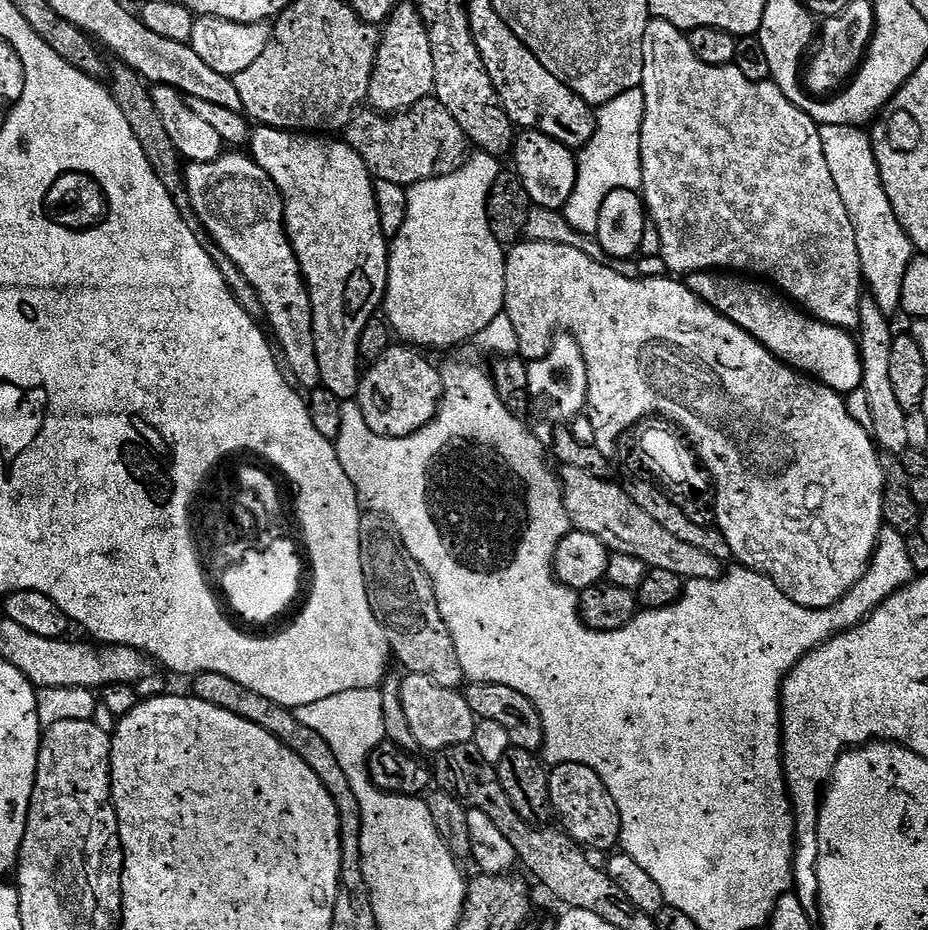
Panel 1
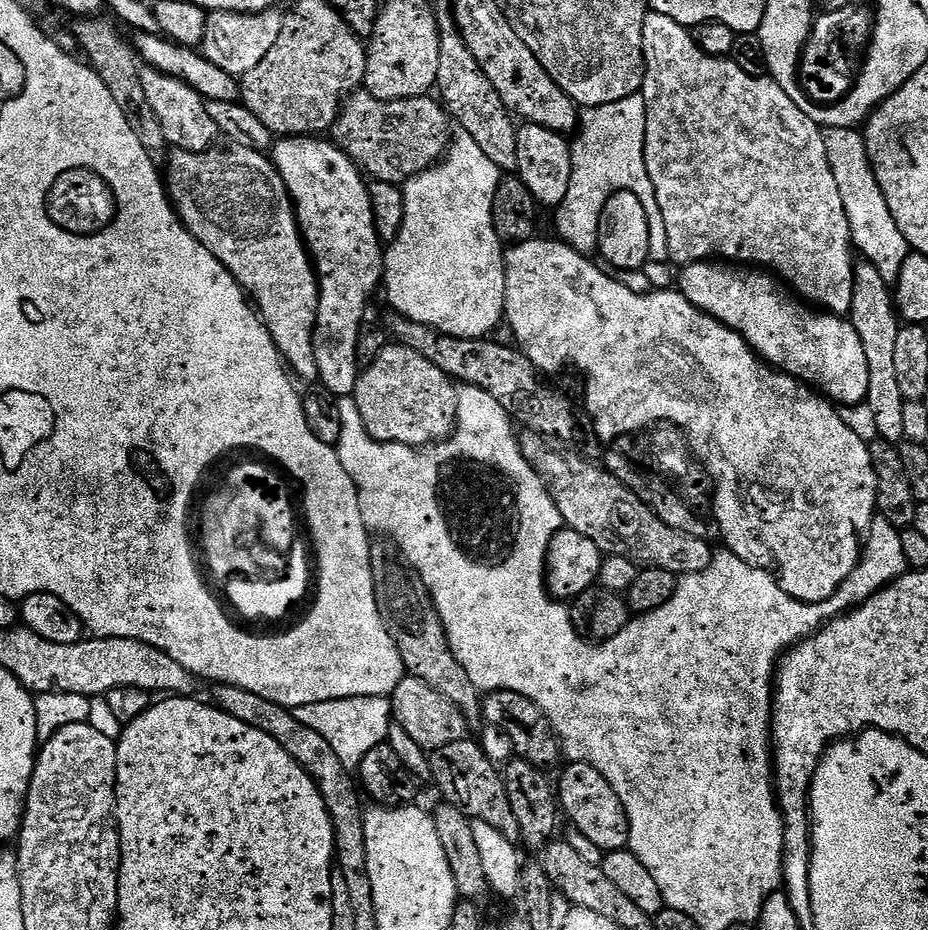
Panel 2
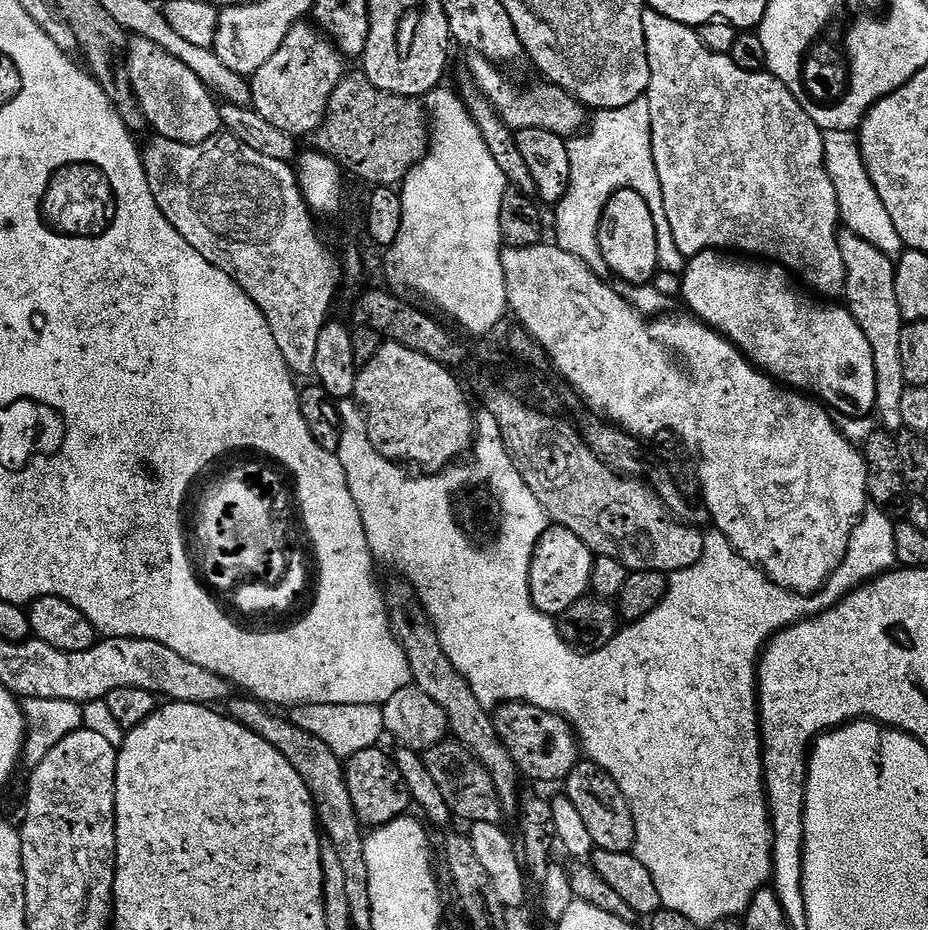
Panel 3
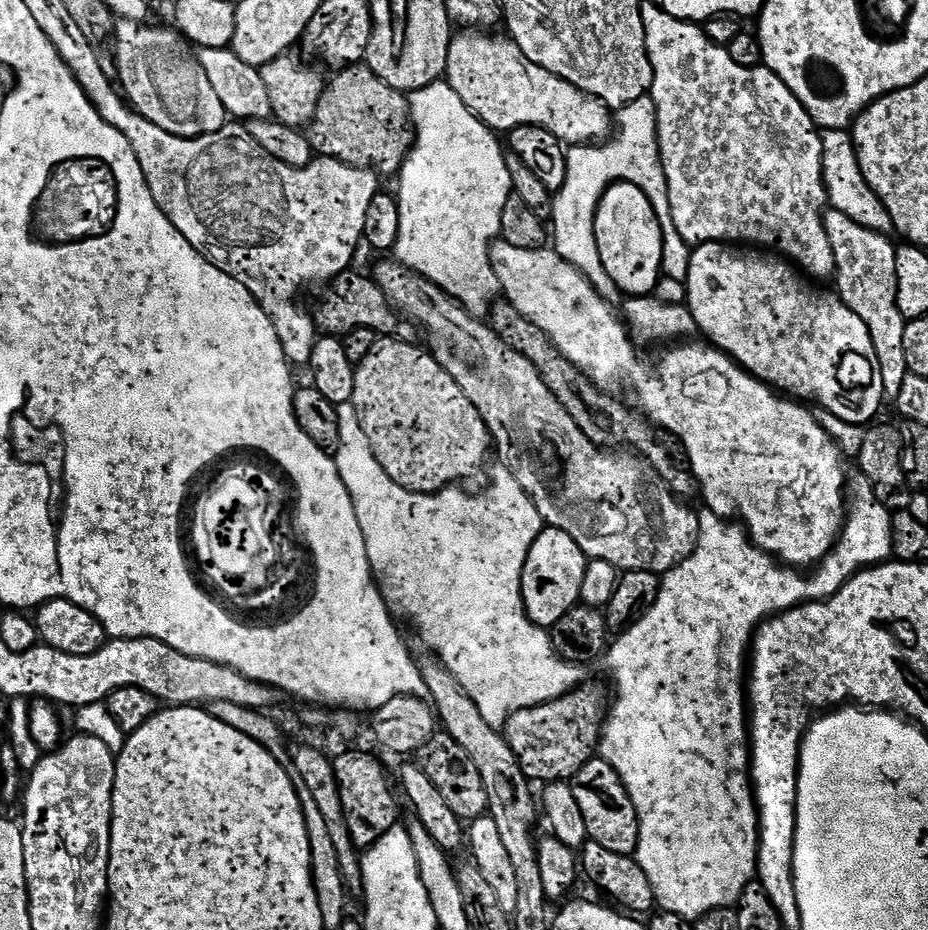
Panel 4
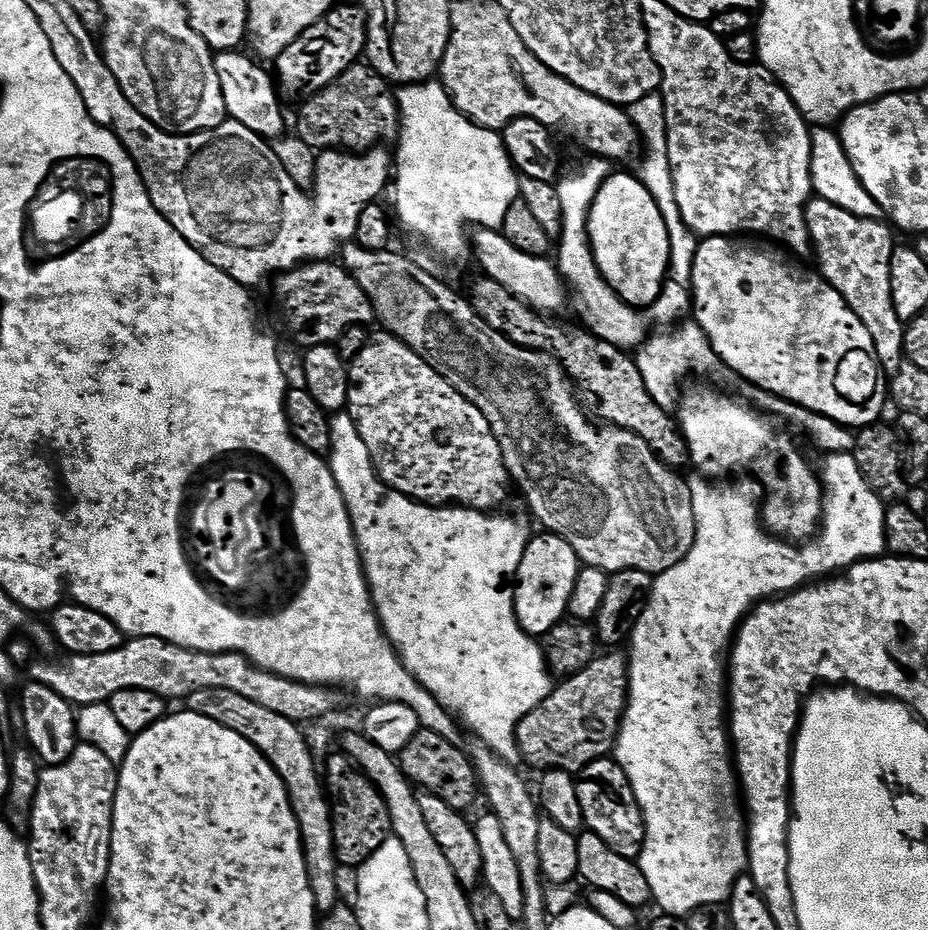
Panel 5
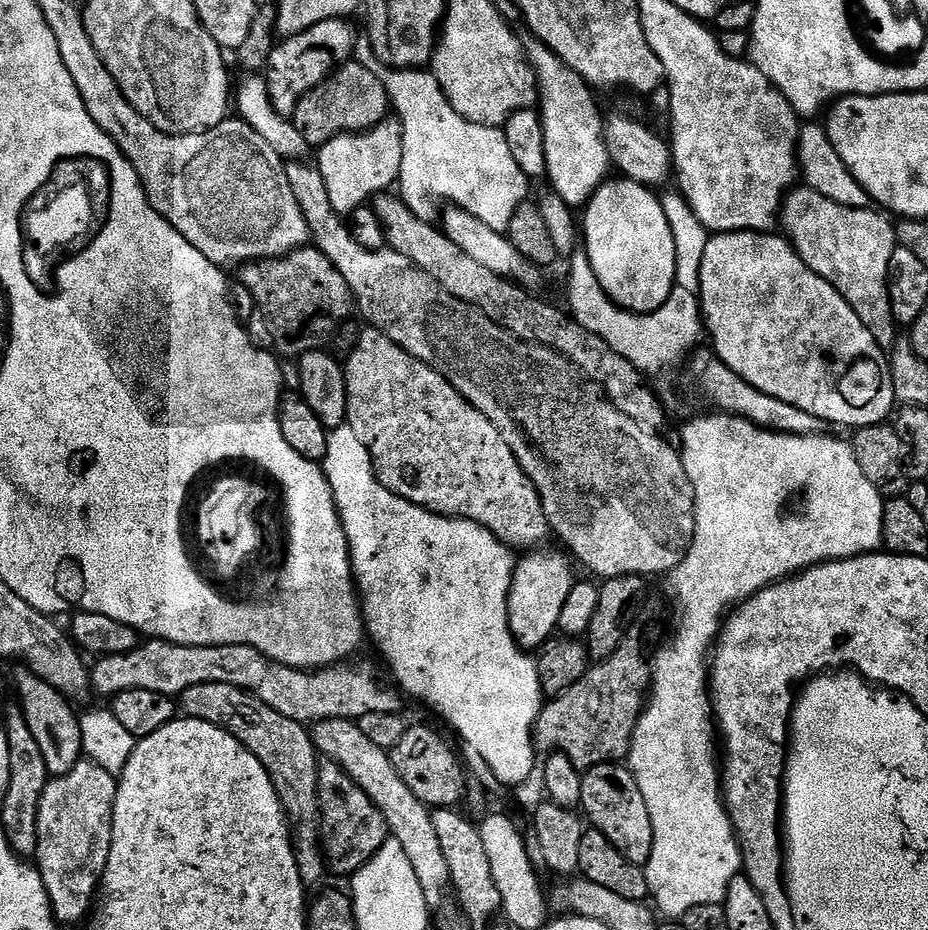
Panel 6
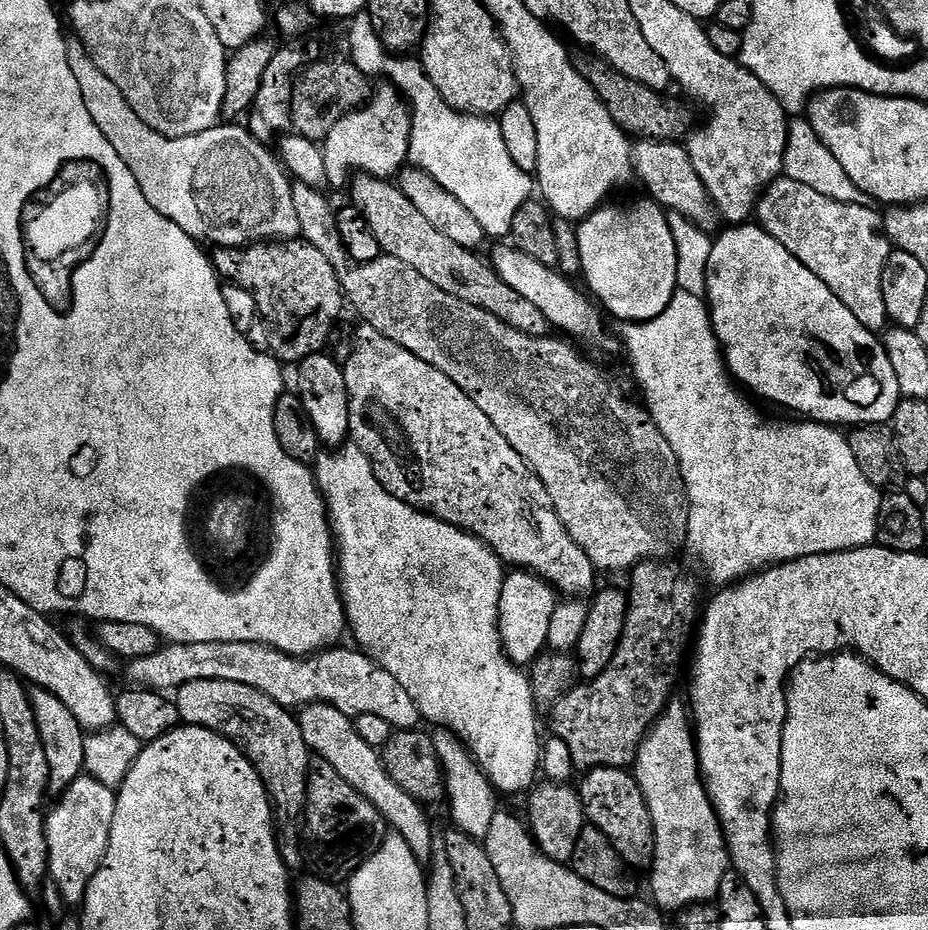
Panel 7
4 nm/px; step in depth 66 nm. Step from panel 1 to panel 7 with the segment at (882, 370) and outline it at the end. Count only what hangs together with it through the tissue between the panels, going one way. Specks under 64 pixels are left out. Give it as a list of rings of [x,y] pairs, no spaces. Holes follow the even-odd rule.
[[[777,178],[756,201],[754,216],[759,227],[782,242],[806,270],[818,274],[830,286],[838,302],[849,308],[866,330],[880,334],[890,324],[882,298],[882,270],[894,249],[884,233],[883,215],[876,211],[875,207],[834,202],[834,198],[802,186],[802,182]]]

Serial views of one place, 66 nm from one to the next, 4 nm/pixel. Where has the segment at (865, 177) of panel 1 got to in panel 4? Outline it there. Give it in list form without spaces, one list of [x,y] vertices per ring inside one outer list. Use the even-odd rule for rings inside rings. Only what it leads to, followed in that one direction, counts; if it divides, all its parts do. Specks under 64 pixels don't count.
[[[823,129],[820,133],[822,146],[822,170],[824,171],[824,188],[828,191],[828,204],[835,211],[846,214],[846,218],[854,218],[858,226],[866,226],[866,230],[874,230],[885,234],[893,231],[892,219],[880,196],[866,182],[862,168],[856,157],[856,147],[852,141],[851,131]]]

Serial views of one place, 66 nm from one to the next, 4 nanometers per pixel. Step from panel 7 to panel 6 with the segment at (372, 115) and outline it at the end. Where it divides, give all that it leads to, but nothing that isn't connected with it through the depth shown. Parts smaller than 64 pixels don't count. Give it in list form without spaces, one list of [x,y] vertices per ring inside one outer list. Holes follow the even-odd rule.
[[[385,118],[380,124],[369,128],[366,132],[350,132],[343,136],[336,136],[330,142],[319,145],[320,160],[318,167],[322,174],[322,182],[326,182],[326,194],[330,196],[330,206],[341,218],[351,217],[354,210],[365,207],[373,198],[387,193],[388,188],[400,179],[402,166],[402,126],[399,119]]]

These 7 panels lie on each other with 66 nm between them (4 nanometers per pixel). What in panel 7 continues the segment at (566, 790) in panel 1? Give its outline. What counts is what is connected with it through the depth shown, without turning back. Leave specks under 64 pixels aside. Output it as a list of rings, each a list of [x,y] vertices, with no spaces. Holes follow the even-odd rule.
[[[594,768],[585,771],[583,776],[578,793],[591,827],[606,834],[629,869],[651,869],[652,859],[656,856],[656,831],[652,828],[652,816],[635,775],[622,768]]]

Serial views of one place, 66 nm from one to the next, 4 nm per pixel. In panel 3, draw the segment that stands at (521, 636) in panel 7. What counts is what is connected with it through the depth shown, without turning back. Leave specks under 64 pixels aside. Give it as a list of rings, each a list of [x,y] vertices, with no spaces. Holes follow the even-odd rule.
[[[561,524],[549,526],[542,534],[534,550],[534,558],[530,562],[530,598],[536,609],[547,616],[559,618],[566,610],[570,610],[570,606],[574,606],[574,602],[589,595],[592,587],[593,559],[594,554],[586,546],[586,542],[582,542],[582,538],[574,534],[574,530],[566,530]]]

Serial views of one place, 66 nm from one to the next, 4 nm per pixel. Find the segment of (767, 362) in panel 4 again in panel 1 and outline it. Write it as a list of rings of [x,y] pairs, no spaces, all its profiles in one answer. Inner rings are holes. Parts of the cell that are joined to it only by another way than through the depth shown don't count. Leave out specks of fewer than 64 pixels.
[[[728,270],[694,272],[687,277],[686,283],[695,296],[750,333],[782,363],[841,394],[862,388],[864,367],[857,337],[851,331],[835,328],[809,316],[785,299],[771,283],[745,278]]]

